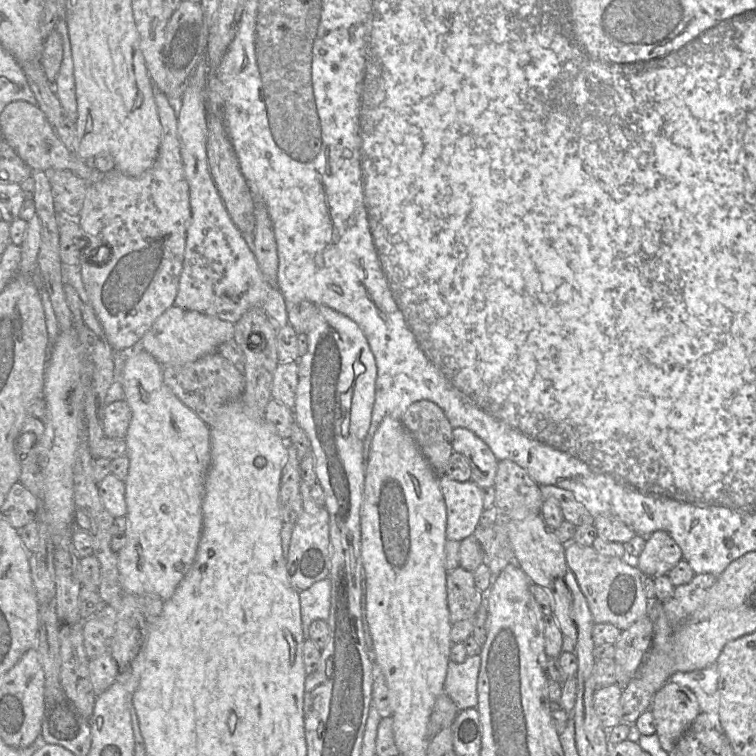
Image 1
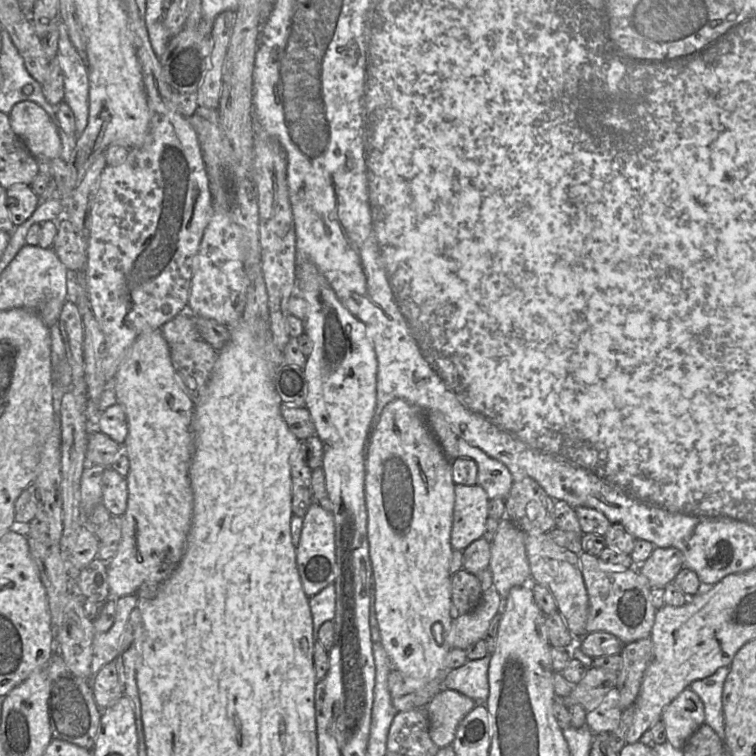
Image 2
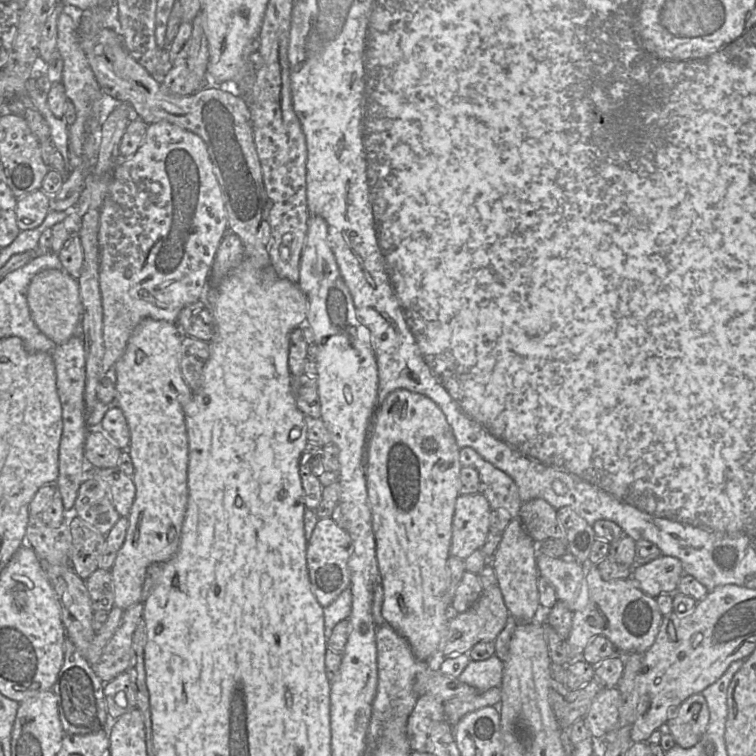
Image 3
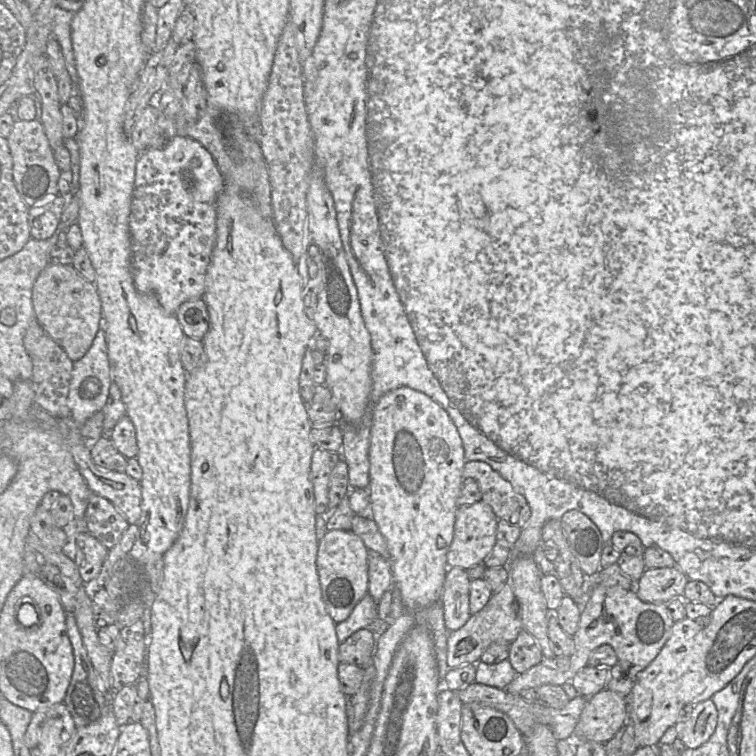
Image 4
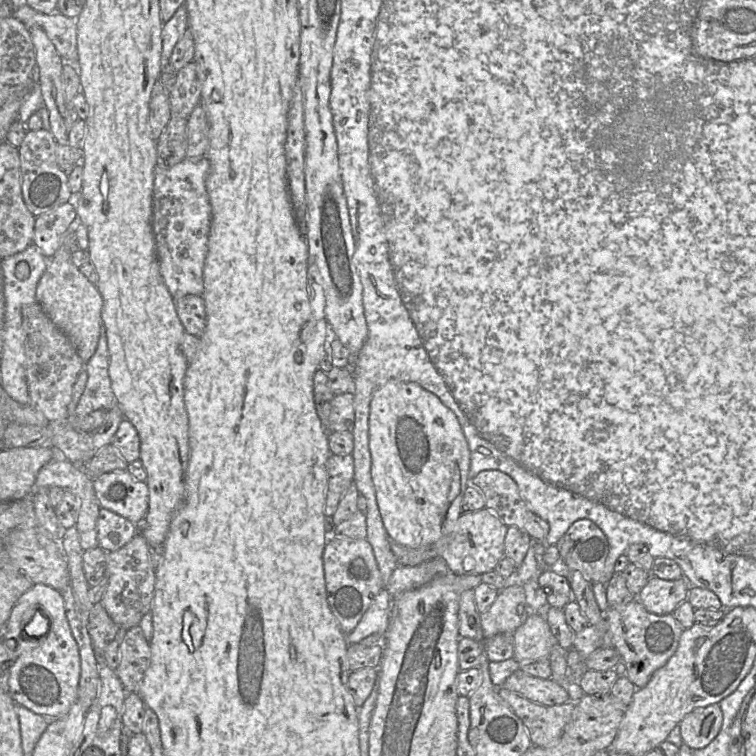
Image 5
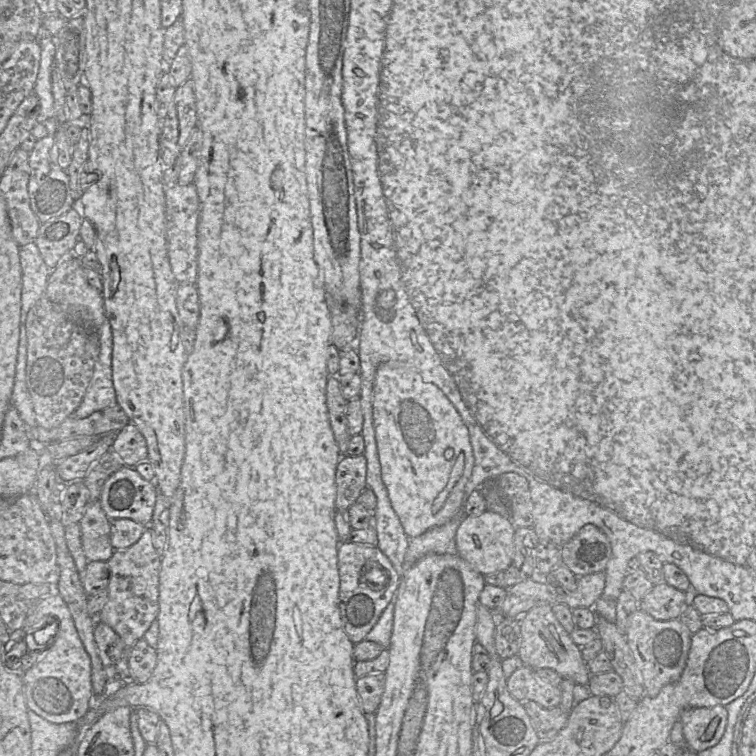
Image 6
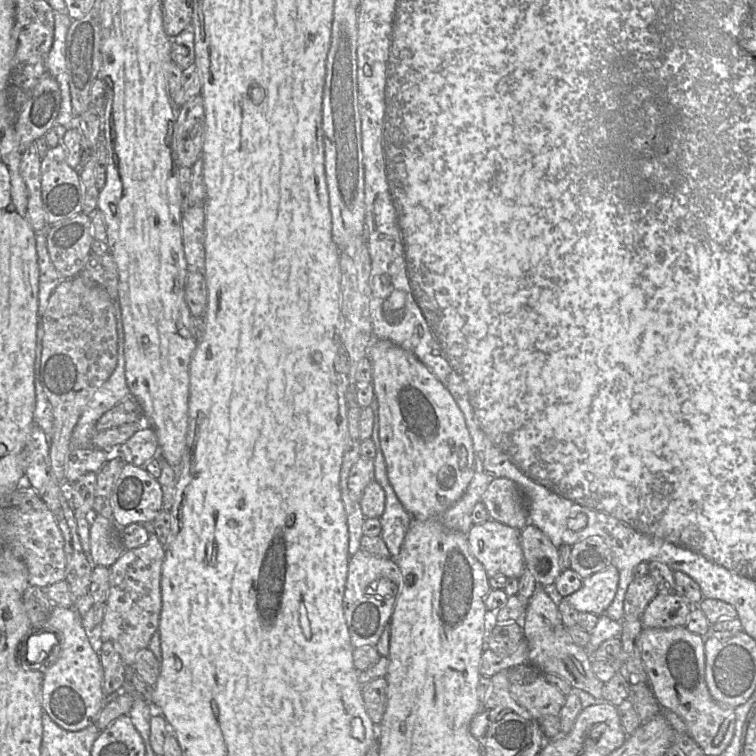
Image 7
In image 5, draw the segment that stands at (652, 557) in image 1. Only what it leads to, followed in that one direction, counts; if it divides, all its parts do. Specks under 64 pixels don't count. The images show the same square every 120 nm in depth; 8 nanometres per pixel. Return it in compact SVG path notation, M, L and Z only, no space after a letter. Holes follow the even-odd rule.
M650 576L637 599L652 614L672 614L678 605L686 601L688 591L689 585L684 577L664 580Z

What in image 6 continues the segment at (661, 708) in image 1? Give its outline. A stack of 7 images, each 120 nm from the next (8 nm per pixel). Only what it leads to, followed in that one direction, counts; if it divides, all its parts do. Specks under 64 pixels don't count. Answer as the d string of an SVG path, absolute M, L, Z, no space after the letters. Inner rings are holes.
M725 706L685 709L679 720L683 725L684 744L701 752L715 746L722 738L727 724Z

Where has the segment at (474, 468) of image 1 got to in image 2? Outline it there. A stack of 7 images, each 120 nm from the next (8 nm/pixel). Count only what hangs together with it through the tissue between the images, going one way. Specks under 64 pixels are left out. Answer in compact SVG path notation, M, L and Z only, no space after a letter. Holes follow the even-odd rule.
M462 438L457 440L457 453L458 457L470 458L476 462L477 484L485 490L489 499L506 498L513 484L513 478L503 463Z

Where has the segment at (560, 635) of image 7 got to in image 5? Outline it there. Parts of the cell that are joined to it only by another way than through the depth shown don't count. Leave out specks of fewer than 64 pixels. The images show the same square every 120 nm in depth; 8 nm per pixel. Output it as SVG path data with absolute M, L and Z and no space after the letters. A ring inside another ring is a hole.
M531 612L525 622L513 633L515 660L531 663L549 660L553 647L558 644L543 613Z

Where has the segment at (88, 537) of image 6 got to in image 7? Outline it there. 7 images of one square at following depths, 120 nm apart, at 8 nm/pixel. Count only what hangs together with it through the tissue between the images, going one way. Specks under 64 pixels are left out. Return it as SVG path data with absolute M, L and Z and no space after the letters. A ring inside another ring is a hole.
M93 514L90 523L90 554L93 564L110 568L125 550L119 526L112 520Z

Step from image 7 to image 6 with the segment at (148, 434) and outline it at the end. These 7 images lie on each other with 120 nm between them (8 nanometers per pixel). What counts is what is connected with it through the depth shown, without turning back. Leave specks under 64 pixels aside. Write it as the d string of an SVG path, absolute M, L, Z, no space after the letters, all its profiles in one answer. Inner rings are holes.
M131 422L115 434L112 449L121 457L124 465L130 467L147 459L146 439L137 426Z

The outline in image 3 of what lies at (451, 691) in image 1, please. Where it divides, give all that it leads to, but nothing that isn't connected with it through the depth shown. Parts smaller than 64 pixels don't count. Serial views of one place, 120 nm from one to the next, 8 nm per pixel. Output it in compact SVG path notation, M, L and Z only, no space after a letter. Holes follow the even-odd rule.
M491 656L487 660L471 660L465 670L458 676L458 680L479 692L500 687L503 677L504 662L498 656Z

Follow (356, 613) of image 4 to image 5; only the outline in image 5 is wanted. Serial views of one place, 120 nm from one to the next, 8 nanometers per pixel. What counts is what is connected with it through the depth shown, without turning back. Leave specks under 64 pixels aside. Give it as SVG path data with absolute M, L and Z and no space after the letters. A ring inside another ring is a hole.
M386 589L381 591L354 630L346 634L347 643L359 643L372 634L384 635L389 626L392 601L393 598Z

